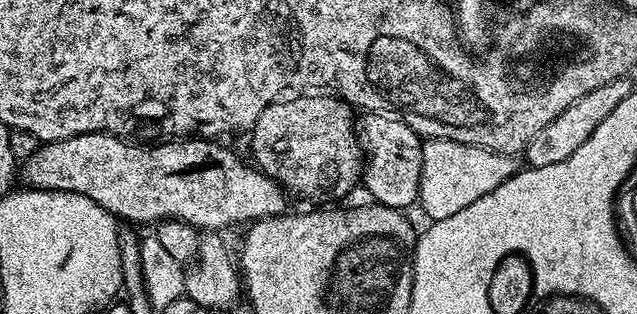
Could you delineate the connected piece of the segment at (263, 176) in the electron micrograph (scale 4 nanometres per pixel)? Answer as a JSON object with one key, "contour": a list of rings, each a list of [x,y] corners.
{"contour":[[[111,131],[103,132],[87,132],[86,134],[78,134],[71,136],[68,140],[50,140],[41,143],[40,148],[35,154],[26,161],[23,161],[22,167],[19,169],[18,176],[23,183],[30,188],[38,190],[58,190],[59,192],[73,192],[74,194],[82,194],[86,198],[90,198],[94,202],[98,202],[98,206],[102,206],[102,210],[106,210],[111,216],[119,218],[121,221],[129,220],[132,224],[149,224],[155,225],[157,222],[166,220],[180,220],[184,224],[190,224],[197,230],[225,230],[231,224],[247,225],[253,220],[264,220],[268,216],[279,216],[285,211],[284,196],[285,189],[280,187],[277,180],[272,180],[265,172],[261,172],[259,168],[253,166],[247,159],[239,160],[234,153],[228,148],[223,148],[220,142],[212,138],[188,138],[185,144],[160,144],[156,149],[143,148],[140,144],[127,144],[124,140],[119,140],[116,136],[111,136]]]}

